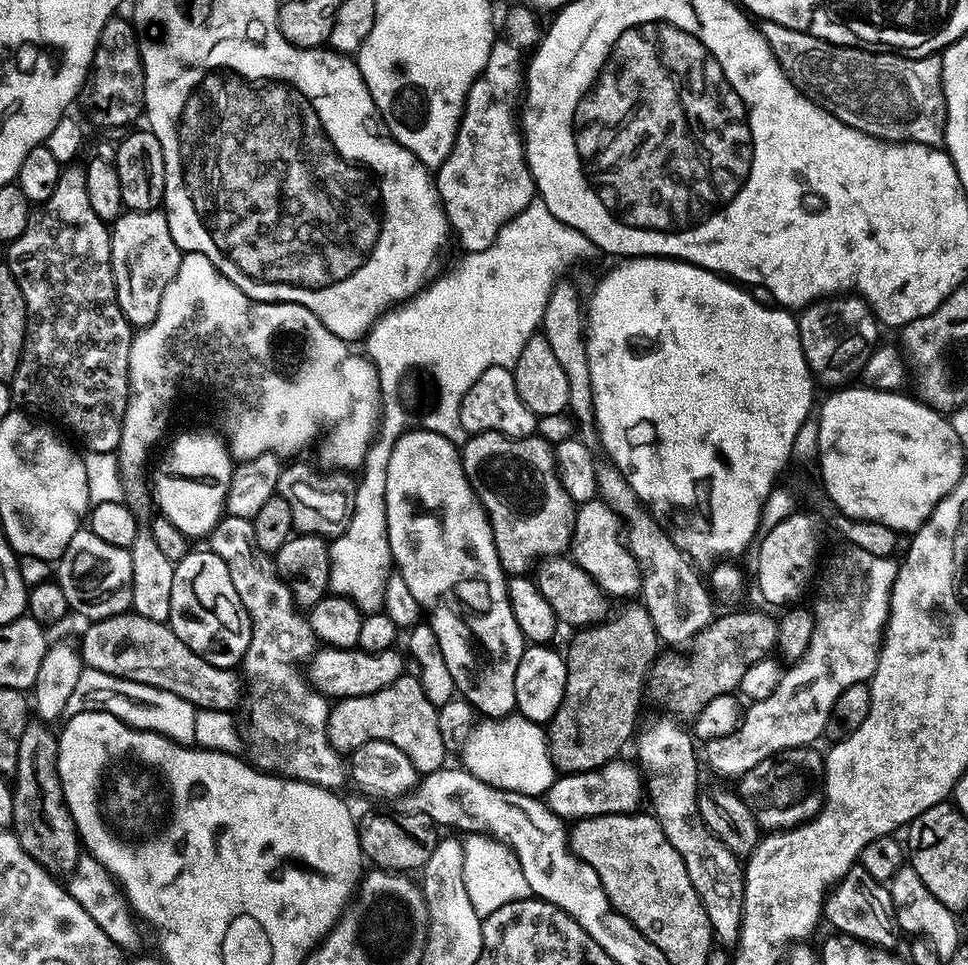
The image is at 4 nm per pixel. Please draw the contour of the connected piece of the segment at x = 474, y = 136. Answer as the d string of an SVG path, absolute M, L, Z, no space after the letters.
M528 10L523 11L509 14L508 33L505 34L504 40L503 36L493 40L490 58L486 62L483 72L467 89L468 96L464 99L464 112L460 116L454 146L434 172L436 189L448 219L451 235L454 240L456 236L457 242L464 247L465 253L481 252L489 248L494 242L494 238L498 238L498 230L502 226L506 226L506 222L510 222L518 214L522 214L522 210L526 210L526 206L530 206L530 202L537 199L538 196L536 183L530 174L528 163L524 160L522 132L515 116L518 93L522 88L522 69L526 64L526 53L534 44L531 28L533 13Z

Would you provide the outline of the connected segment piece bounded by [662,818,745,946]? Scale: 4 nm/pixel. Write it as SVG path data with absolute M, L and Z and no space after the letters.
M684 820L684 824L663 824L663 833L674 850L681 855L703 910L710 919L713 935L723 945L732 946L740 934L742 902L744 901L744 872L739 857L699 820Z

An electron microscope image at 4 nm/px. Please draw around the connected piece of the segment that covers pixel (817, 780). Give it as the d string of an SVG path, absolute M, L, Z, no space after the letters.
M815 747L791 748L766 758L746 775L739 777L738 791L764 830L791 828L807 822L822 803L822 756Z

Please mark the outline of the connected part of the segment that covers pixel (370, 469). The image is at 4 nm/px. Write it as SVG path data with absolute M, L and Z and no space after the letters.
M369 459L363 465L362 473L364 477L360 480L356 492L360 497L355 497L354 503L350 508L348 525L341 536L335 537L331 541L328 553L332 561L330 562L330 578L328 579L328 587L337 596L346 596L353 600L359 606L361 612L367 614L369 612L378 612L384 606L384 583L388 580L390 571L393 569L392 551L390 550L390 542L388 541L388 527L386 526L386 510L384 509L384 479L386 478L386 470L381 461Z

